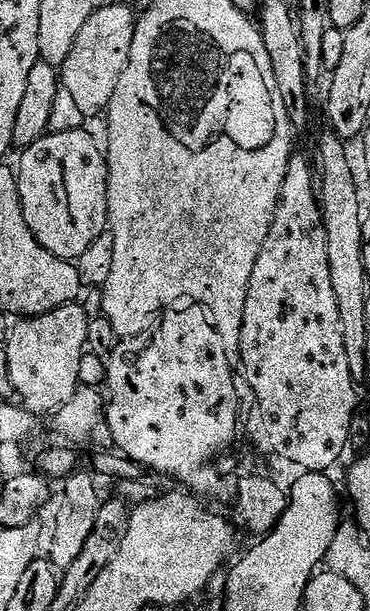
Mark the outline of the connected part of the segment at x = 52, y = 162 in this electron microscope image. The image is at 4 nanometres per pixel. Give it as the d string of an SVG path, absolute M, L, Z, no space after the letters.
M51 132L48 136L43 136L40 140L35 140L23 152L23 157L19 160L19 168L17 167L17 175L19 178L19 193L21 194L21 210L25 214L25 222L29 222L29 230L33 230L33 238L37 242L41 242L41 246L45 246L45 250L49 250L49 254L53 254L62 260L78 261L78 256L83 256L95 243L99 240L99 235L108 231L107 222L107 157L104 149L90 136L87 132Z

